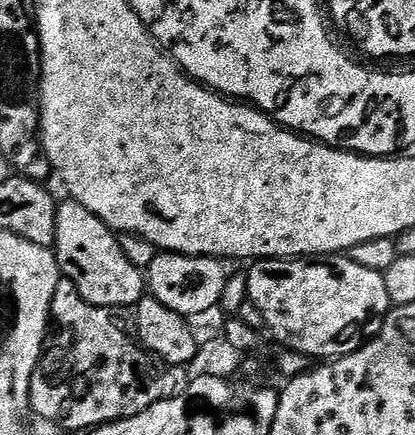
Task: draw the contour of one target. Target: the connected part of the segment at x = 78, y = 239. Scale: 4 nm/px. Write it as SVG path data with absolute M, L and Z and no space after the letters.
M71 198L56 209L56 242L54 251L63 279L74 282L78 294L99 308L131 309L146 295L146 276L122 254L120 236L86 206Z

